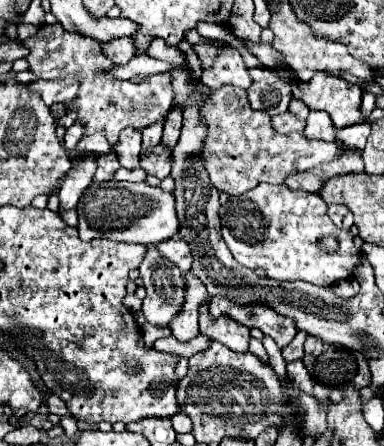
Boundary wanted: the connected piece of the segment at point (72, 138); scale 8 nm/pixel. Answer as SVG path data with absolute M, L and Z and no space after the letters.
M78 122L72 124L72 126L66 130L66 136L64 136L64 148L66 148L66 150L74 150L82 136L84 136L84 128L82 128Z

